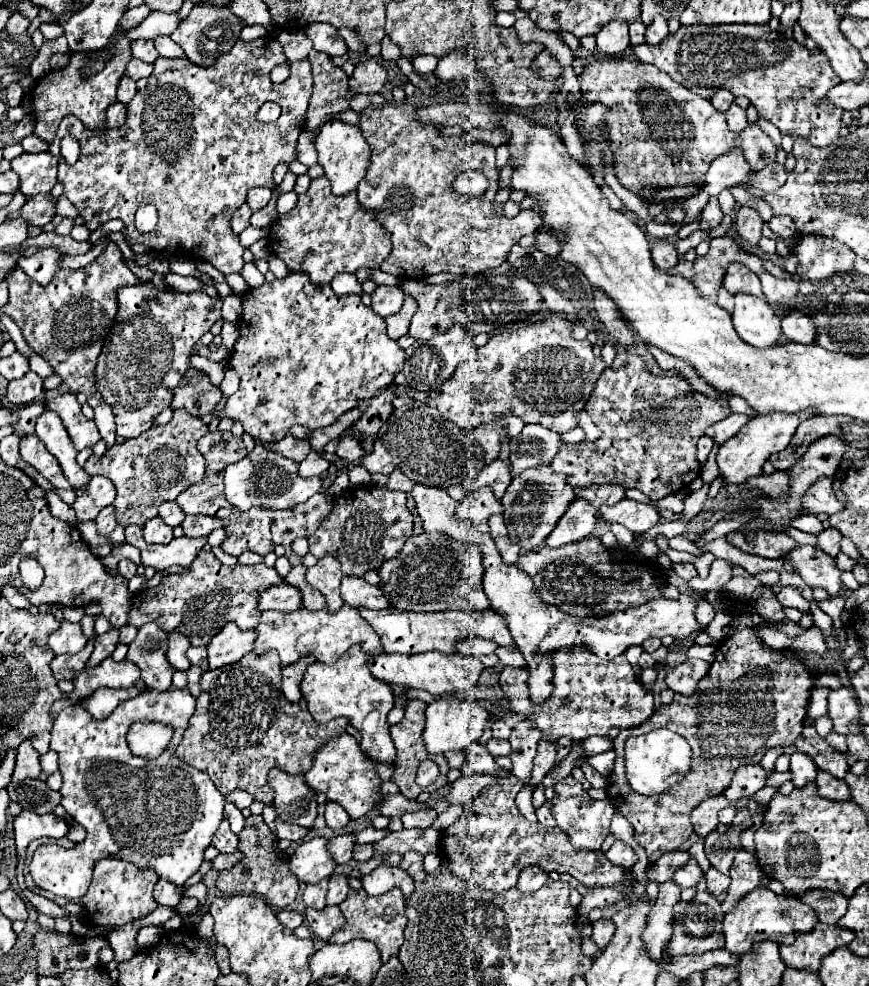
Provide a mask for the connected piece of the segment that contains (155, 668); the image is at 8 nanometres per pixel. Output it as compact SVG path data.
M143 624L129 644L127 660L135 662L141 670L141 680L151 690L169 690L175 668L167 662L167 632L153 624Z

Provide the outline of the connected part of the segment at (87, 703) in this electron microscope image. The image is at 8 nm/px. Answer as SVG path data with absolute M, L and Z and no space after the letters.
M133 686L131 690L109 690L109 688L99 688L95 690L91 696L79 700L79 704L97 720L101 718L107 718L117 706L119 702L127 700L127 698L133 698L137 696L139 690Z

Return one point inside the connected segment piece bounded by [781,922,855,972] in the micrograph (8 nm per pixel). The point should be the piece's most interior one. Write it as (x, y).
(805, 953)

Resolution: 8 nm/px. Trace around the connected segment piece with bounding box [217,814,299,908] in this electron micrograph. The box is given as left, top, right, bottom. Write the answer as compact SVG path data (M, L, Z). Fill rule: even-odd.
M251 814L245 820L243 830L239 832L239 852L243 854L243 858L233 868L219 872L217 888L223 894L255 894L255 896L263 896L269 902L273 902L273 906L277 906L277 908L285 908L289 902L293 902L295 896L297 896L297 890L299 890L299 880L297 880L295 874L291 874L289 856L279 848L277 842L279 840L269 830L263 816Z

